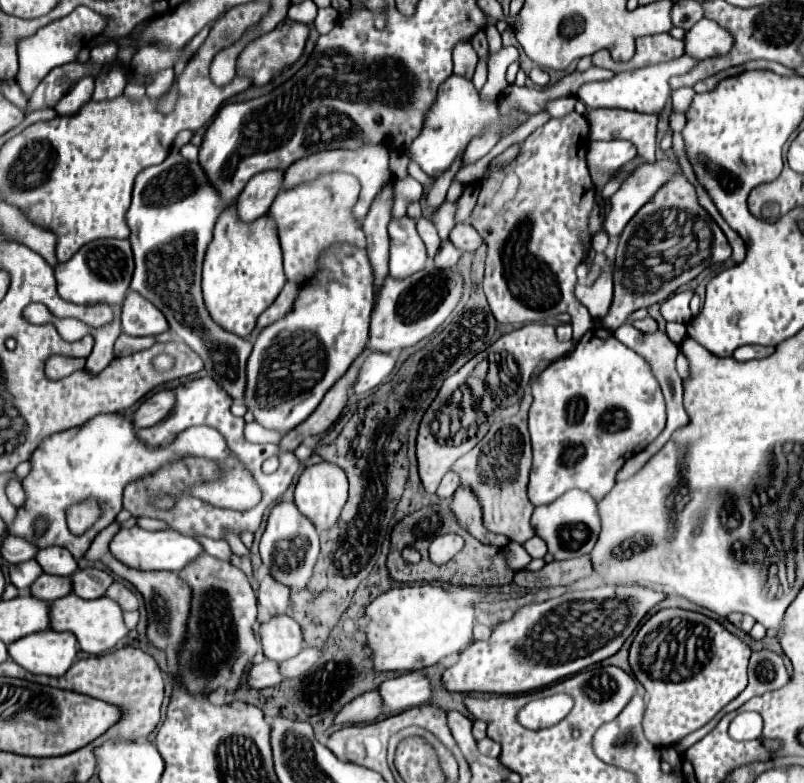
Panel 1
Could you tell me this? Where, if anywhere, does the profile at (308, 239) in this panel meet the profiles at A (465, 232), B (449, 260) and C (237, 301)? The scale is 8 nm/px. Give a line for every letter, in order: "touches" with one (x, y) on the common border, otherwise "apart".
A: apart
B: apart
C: touches (279, 243)

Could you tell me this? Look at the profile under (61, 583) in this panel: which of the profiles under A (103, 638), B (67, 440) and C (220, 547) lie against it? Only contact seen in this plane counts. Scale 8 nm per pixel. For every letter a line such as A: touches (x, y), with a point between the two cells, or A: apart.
A: touches (60, 597)
B: apart
C: apart

